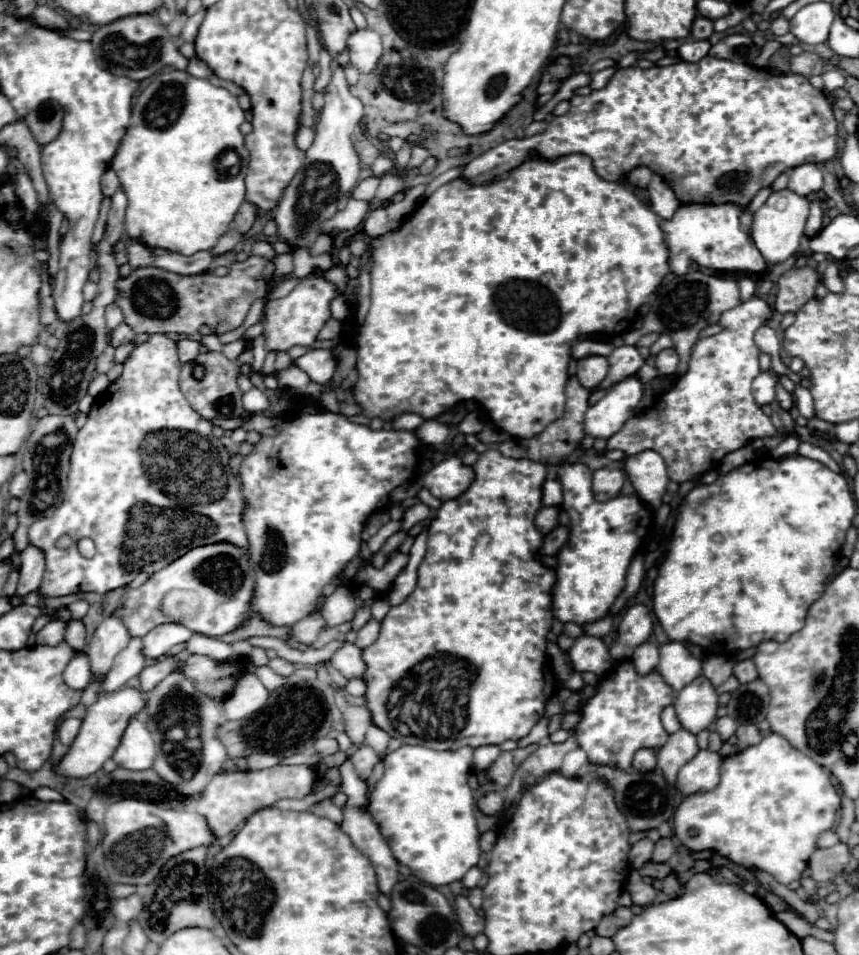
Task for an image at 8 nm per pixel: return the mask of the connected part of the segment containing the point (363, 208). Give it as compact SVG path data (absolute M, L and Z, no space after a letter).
M351 196L347 200L347 206L341 212L337 212L331 220L321 224L321 232L329 234L331 230L355 230L367 216L367 208L369 208L369 202L361 202Z

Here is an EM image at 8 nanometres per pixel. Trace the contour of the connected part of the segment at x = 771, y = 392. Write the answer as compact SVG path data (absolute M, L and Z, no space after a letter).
M773 370L761 372L755 380L753 380L753 396L757 404L771 404L775 400L775 386L777 386L779 378Z

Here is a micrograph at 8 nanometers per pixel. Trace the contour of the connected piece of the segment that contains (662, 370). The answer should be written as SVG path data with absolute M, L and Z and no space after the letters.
M673 348L669 350L661 350L657 356L655 356L655 366L659 370L659 374L673 374L675 368L679 364L679 356Z

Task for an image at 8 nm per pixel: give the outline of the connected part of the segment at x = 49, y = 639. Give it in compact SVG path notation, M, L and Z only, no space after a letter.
M51 620L39 634L37 634L37 644L45 644L45 646L57 646L61 644L61 640L65 638L69 622L63 620Z

